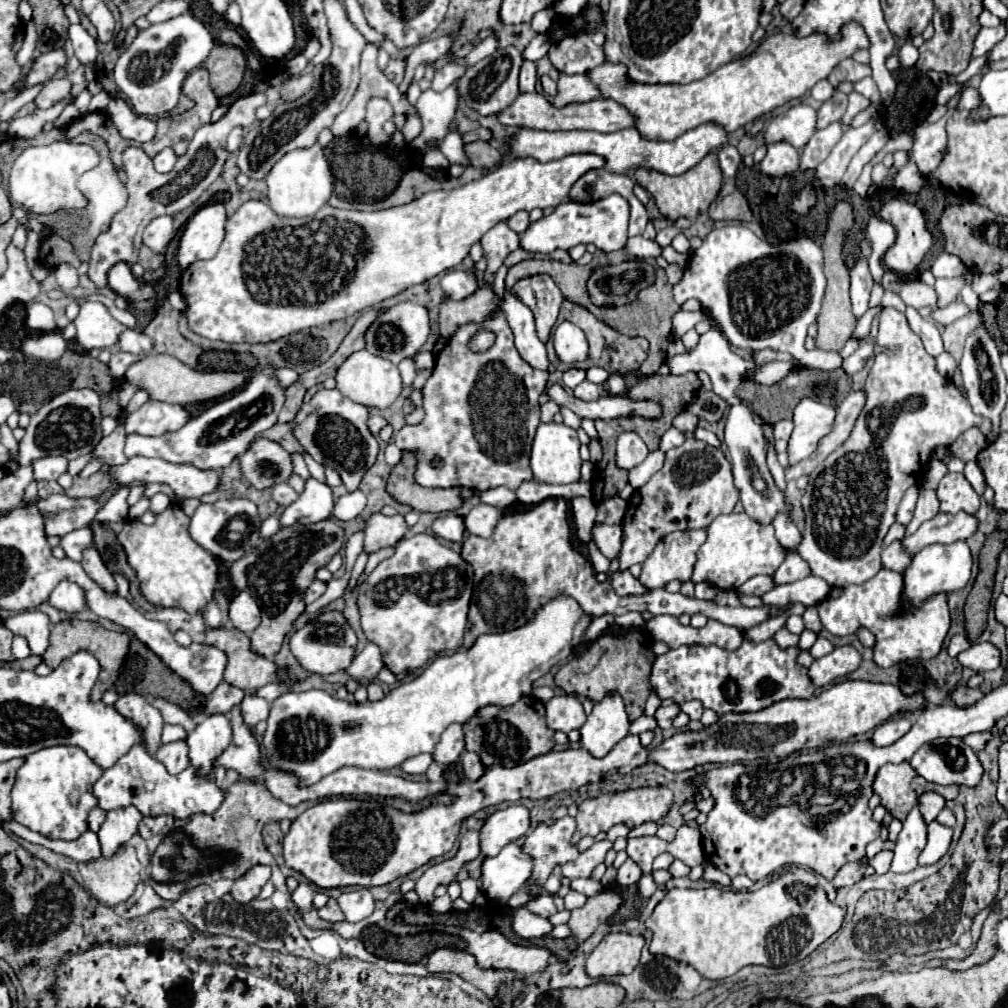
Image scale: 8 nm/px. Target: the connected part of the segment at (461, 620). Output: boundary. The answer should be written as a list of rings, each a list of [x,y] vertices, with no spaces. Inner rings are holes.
[[[430,534],[402,538],[394,554],[376,566],[376,584],[370,578],[360,584],[356,598],[362,630],[382,650],[384,664],[394,674],[412,672],[438,654],[462,646],[472,598],[472,566],[458,552],[446,548]]]

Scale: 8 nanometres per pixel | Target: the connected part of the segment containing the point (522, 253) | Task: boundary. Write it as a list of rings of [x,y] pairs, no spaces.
[[[518,248],[518,250],[514,250],[514,252],[510,252],[510,254],[506,256],[504,266],[514,266],[514,264],[518,264],[518,262],[522,262],[522,260],[528,260],[528,258],[544,258],[544,256],[532,254],[532,252],[524,250],[524,248]]]

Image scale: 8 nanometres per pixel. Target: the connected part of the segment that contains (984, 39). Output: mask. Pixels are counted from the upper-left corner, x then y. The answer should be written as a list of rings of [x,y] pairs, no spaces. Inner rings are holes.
[[[1002,22],[1000,26],[996,26],[996,28],[980,28],[980,32],[978,32],[976,40],[974,40],[974,52],[972,52],[972,56],[974,56],[974,58],[984,56],[984,54],[990,52],[990,48],[992,48],[994,44],[998,44],[1004,36],[1006,36],[1006,26],[1004,26],[1004,22]]]

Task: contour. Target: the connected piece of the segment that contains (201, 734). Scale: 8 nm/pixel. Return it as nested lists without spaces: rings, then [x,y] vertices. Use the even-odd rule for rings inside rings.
[[[212,714],[200,722],[186,738],[190,746],[190,764],[198,776],[208,776],[214,770],[216,758],[232,742],[232,724],[224,714]]]

